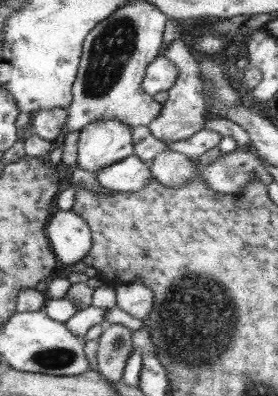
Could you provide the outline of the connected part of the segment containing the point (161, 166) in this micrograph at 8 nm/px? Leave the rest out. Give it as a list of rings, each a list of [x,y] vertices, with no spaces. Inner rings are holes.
[[[164,150],[149,164],[152,178],[156,178],[167,188],[181,186],[196,174],[196,166],[185,154]]]

